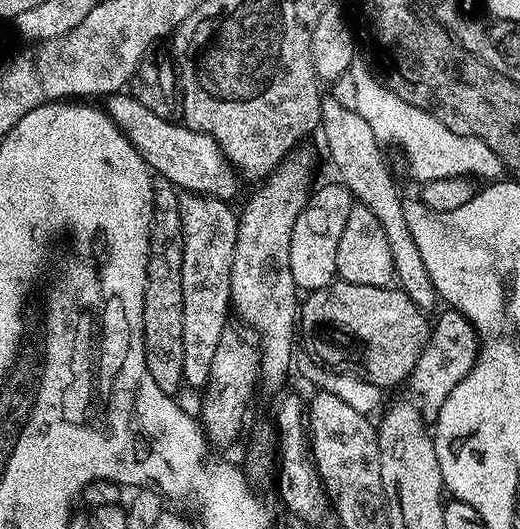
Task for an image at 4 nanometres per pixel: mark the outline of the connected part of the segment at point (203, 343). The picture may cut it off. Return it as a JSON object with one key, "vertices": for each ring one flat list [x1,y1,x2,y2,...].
{"vertices":[[184,191,179,196,179,217,183,227,183,261,181,262,181,290,183,291,183,325,181,326,181,342,183,343,183,384,186,387,206,389,207,379,211,364,215,361,213,354,217,351,217,346,221,338,225,335,223,328,227,324,227,312,229,316,229,307,231,305,231,271,233,270,233,254,237,246,237,230,239,229,239,218,236,209,231,209,232,205,225,200,219,200,216,196,204,195,197,192]]}

